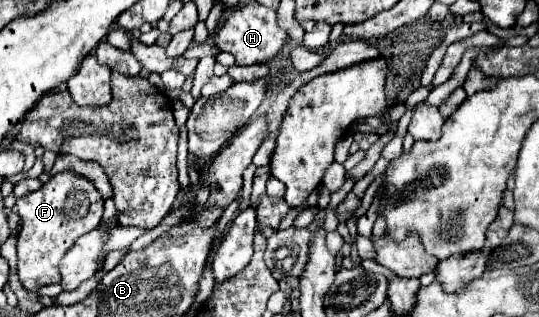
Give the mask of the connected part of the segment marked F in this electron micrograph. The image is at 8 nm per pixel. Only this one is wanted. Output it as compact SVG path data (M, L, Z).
M58 173L38 191L16 201L20 213L18 233L18 277L26 291L38 293L40 287L60 283L60 261L78 237L96 229L102 221L104 201L94 185L76 173Z

